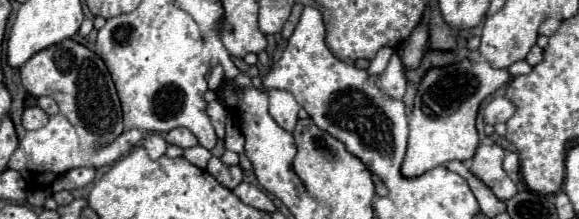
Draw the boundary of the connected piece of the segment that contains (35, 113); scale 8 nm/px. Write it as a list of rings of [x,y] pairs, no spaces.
[[[32,106],[32,108],[26,108],[26,110],[24,110],[22,126],[24,126],[26,130],[38,130],[38,128],[42,128],[46,122],[48,122],[48,114],[46,114],[40,106]]]

